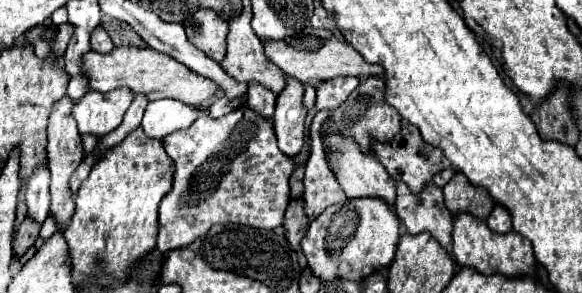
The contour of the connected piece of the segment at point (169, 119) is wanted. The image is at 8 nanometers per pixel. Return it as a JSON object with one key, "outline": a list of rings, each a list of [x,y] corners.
{"outline":[[[158,99],[148,103],[142,119],[142,129],[152,139],[164,139],[172,131],[188,129],[198,119],[198,115],[198,107],[176,99]]]}

